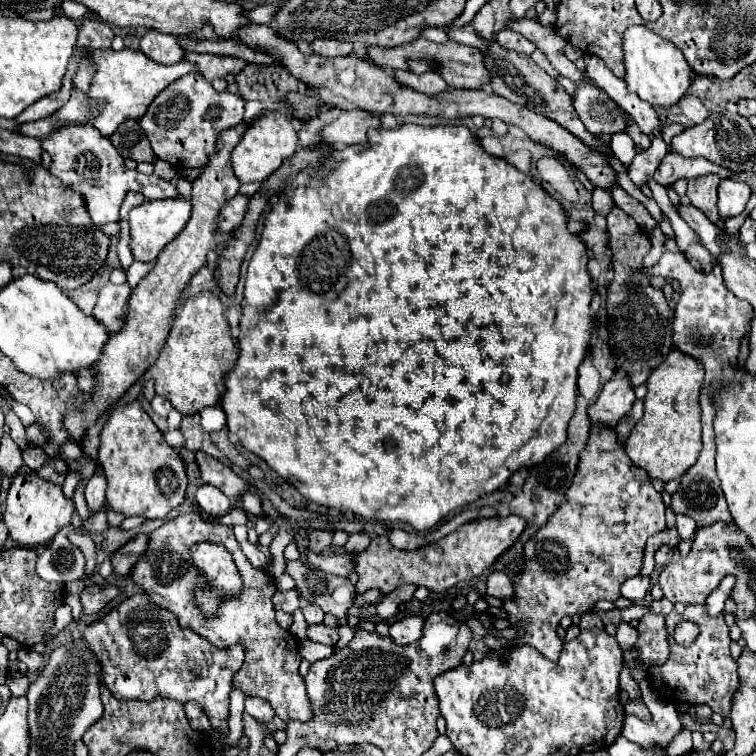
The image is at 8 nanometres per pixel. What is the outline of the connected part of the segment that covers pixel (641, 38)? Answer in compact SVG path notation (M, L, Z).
M634 25L626 29L624 35L624 59L626 59L626 83L628 89L638 93L640 99L648 101L652 107L672 107L684 97L692 83L692 67L684 59L682 51L670 41L658 37L644 25Z

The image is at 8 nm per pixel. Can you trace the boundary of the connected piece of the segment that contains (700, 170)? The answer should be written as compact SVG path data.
M668 151L666 157L662 159L660 167L654 173L654 179L668 187L678 179L692 179L692 177L700 177L700 175L708 175L714 173L720 179L728 179L730 171L726 171L724 167L718 167L706 159L686 159L682 155L678 155L676 151Z

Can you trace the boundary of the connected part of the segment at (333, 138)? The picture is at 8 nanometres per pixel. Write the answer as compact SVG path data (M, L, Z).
M362 109L342 111L342 115L334 123L322 127L318 135L320 135L320 141L330 147L338 147L338 145L344 147L354 143L366 143L366 131L370 127L374 129L380 127L380 121L376 115Z

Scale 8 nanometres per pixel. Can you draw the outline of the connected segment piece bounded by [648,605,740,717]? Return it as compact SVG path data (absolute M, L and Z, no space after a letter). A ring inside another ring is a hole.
M686 605L684 613L678 615L672 611L666 615L666 631L668 631L668 645L670 645L670 655L666 663L658 667L650 667L650 683L658 695L664 699L670 699L672 703L690 703L690 705L708 705L712 711L720 713L722 717L730 715L730 705L732 697L738 691L738 665L730 657L730 635L728 635L728 625L724 621L724 615L710 617L704 605ZM680 621L694 621L700 627L698 639L690 647L680 647L672 639L674 627Z

